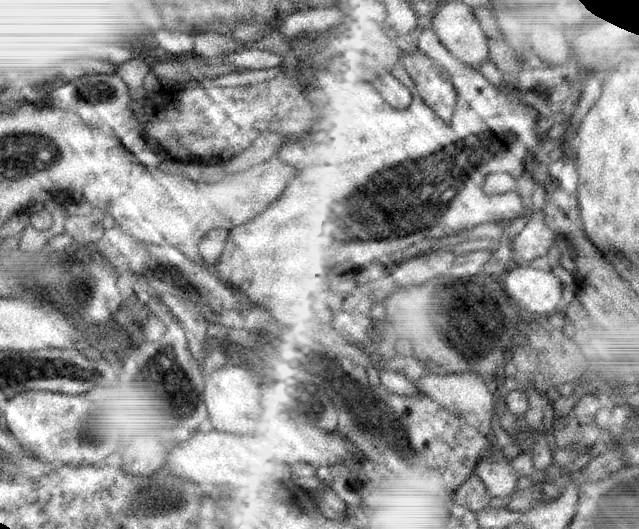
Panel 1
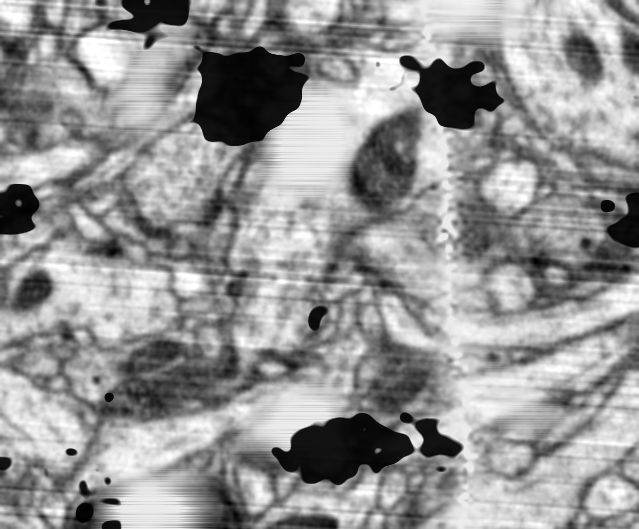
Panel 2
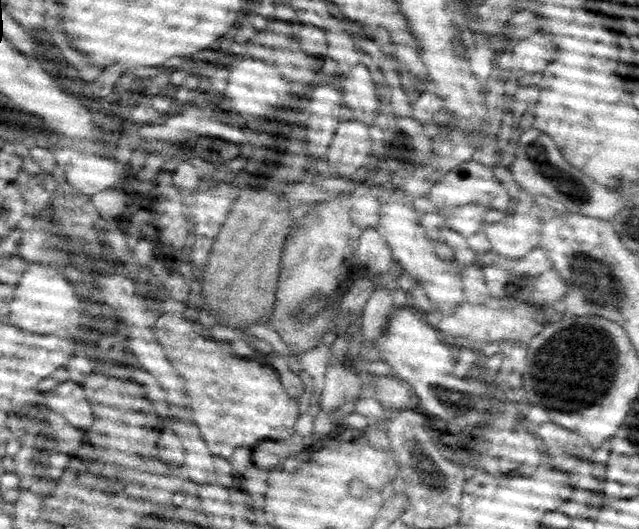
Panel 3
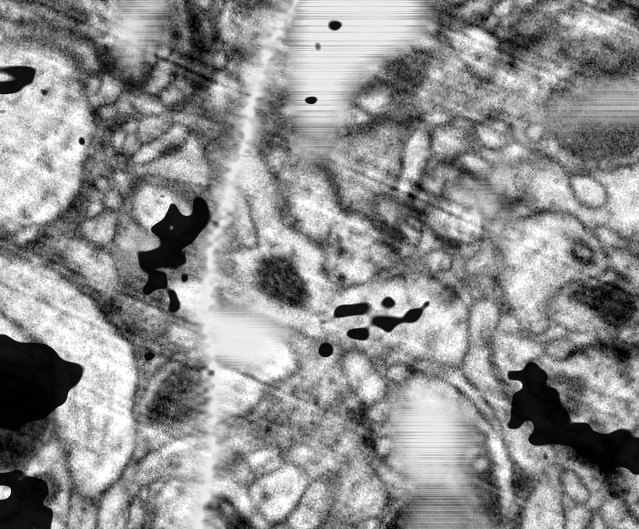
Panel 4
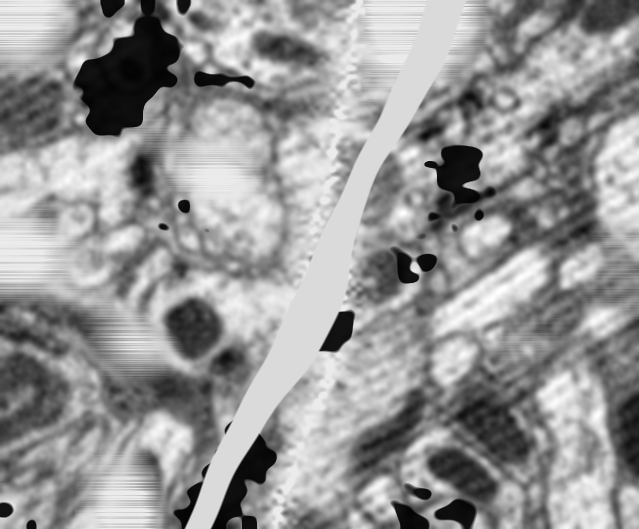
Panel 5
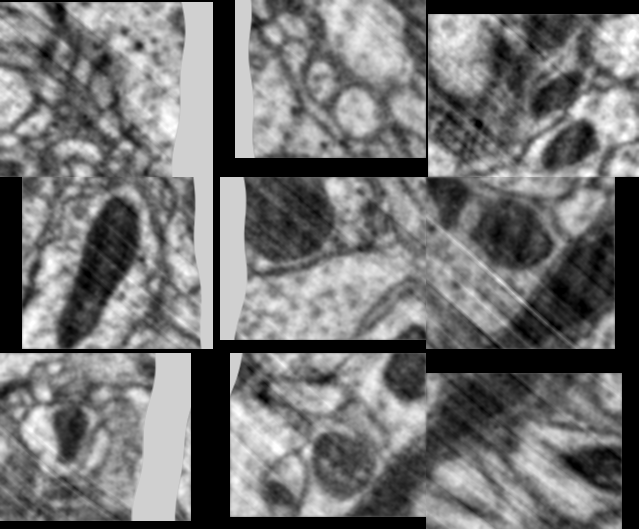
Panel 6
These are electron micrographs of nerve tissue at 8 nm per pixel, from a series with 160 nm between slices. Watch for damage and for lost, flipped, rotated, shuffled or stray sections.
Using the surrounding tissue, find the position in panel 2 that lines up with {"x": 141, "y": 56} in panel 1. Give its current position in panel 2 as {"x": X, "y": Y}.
{"x": 59, "y": 171}

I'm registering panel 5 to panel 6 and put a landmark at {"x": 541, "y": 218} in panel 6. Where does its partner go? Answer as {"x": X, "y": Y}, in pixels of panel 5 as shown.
{"x": 381, "y": 483}

